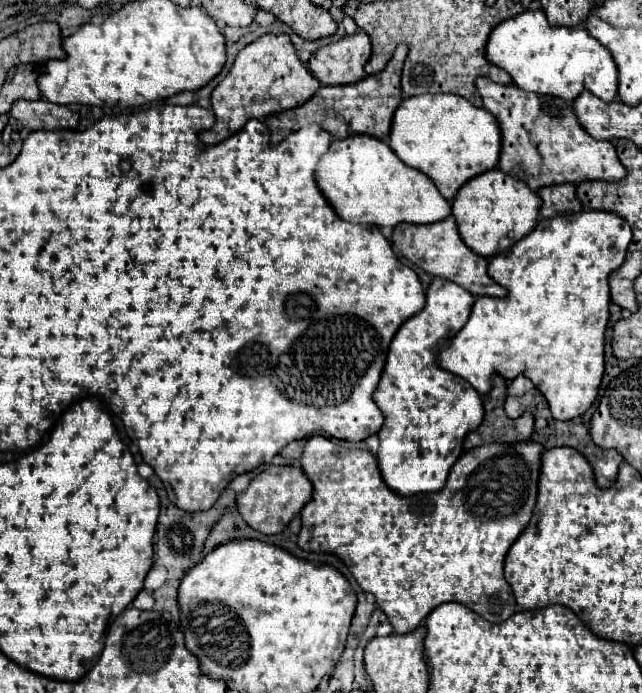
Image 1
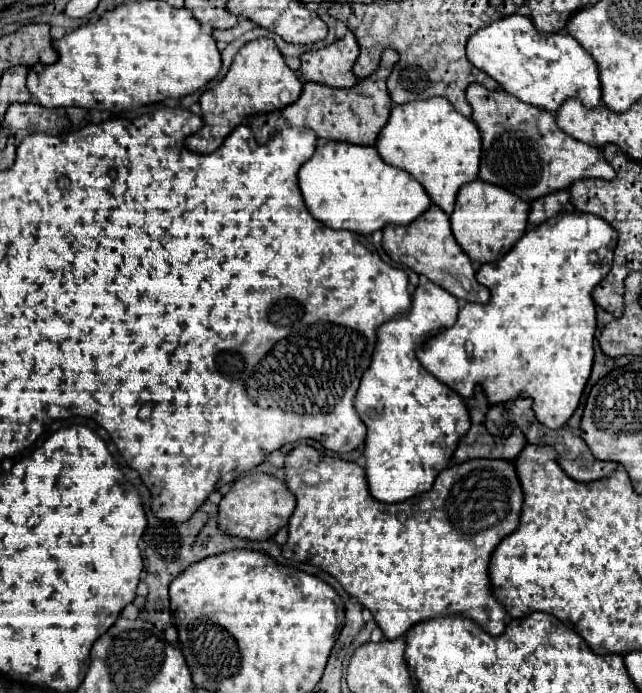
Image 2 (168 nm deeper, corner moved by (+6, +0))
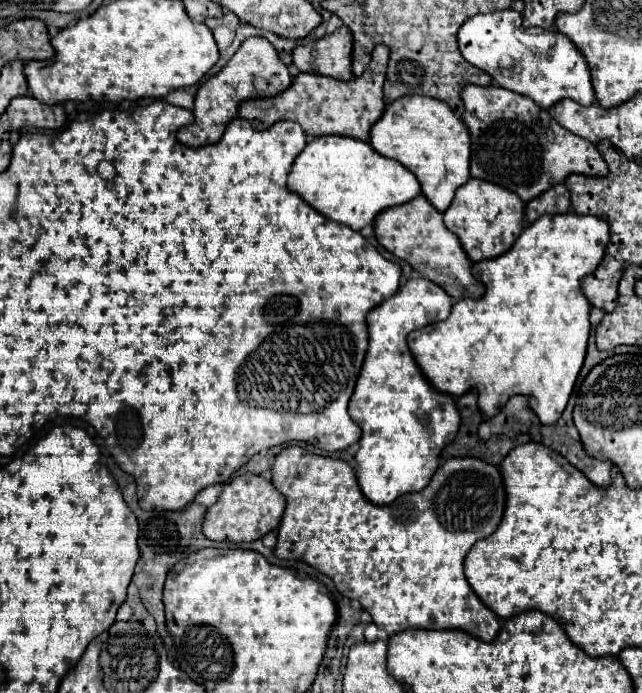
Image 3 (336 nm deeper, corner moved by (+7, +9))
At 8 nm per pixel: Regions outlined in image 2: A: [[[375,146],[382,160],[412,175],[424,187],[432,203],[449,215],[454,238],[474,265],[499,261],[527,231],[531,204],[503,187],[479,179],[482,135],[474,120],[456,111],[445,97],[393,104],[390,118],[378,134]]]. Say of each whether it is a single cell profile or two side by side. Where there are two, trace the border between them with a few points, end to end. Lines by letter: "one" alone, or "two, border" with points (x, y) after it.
A: two, border (478, 178), (466, 182), (457, 191), (454, 205), (449, 215)

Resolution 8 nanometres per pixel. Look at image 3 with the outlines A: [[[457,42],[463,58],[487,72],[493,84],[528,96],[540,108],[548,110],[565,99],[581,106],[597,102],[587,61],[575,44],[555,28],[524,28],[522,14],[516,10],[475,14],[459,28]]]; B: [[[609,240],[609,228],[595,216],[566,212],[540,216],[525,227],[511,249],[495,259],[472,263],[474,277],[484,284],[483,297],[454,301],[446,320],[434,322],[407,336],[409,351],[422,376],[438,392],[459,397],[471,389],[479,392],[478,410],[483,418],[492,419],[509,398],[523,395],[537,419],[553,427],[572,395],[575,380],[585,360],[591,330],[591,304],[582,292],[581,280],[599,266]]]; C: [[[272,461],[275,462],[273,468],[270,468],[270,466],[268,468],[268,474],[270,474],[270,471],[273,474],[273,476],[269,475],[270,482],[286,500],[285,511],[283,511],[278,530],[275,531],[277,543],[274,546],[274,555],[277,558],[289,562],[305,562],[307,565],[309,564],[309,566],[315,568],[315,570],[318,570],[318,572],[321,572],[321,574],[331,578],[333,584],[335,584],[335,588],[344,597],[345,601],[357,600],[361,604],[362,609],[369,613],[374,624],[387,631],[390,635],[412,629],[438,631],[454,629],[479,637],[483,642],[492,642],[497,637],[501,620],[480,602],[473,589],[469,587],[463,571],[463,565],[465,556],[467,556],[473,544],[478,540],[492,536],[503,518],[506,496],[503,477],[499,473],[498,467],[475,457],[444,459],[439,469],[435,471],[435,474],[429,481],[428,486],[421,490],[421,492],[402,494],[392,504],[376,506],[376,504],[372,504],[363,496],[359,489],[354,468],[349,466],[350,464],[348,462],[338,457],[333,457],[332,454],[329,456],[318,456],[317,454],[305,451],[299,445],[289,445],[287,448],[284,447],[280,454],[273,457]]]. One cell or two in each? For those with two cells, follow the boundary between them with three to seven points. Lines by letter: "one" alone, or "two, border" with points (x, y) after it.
A: one
B: one
C: one

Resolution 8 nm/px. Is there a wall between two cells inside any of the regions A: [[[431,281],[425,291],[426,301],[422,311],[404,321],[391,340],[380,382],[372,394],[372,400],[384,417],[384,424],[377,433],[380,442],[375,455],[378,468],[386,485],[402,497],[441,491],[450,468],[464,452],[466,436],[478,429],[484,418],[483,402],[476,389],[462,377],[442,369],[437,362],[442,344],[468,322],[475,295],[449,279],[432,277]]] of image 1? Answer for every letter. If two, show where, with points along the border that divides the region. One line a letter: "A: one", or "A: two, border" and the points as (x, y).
A: one

